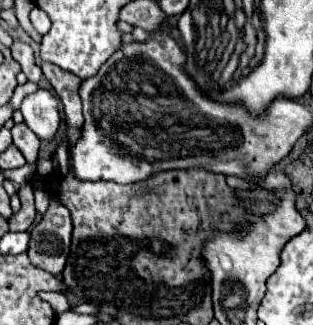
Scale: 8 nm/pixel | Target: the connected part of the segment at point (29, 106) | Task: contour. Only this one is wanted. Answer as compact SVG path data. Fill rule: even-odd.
M38 90L36 94L26 96L20 110L24 114L26 126L30 126L40 140L54 138L60 126L60 112L58 100L50 90Z

